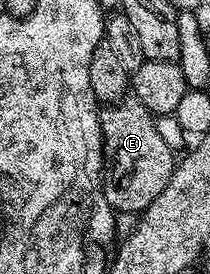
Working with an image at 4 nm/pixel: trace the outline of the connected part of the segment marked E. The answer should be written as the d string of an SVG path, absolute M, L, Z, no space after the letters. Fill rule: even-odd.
M125 98L115 104L107 105L100 114L100 129L104 139L104 193L106 202L117 213L145 212L166 190L172 171L178 160L174 150L158 134L157 117L153 116L142 102ZM173 156L173 157L172 157Z

